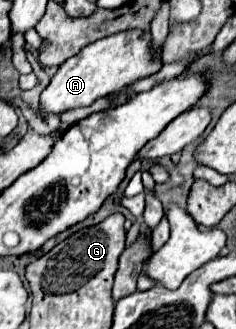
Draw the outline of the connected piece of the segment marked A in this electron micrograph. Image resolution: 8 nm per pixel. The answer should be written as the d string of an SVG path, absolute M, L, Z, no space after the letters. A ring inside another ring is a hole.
M125 30L111 34L85 46L77 56L69 58L63 66L59 66L51 84L41 94L41 108L49 114L61 114L69 108L89 106L97 98L119 92L125 86L159 72L161 66L163 60L153 46L149 30Z

